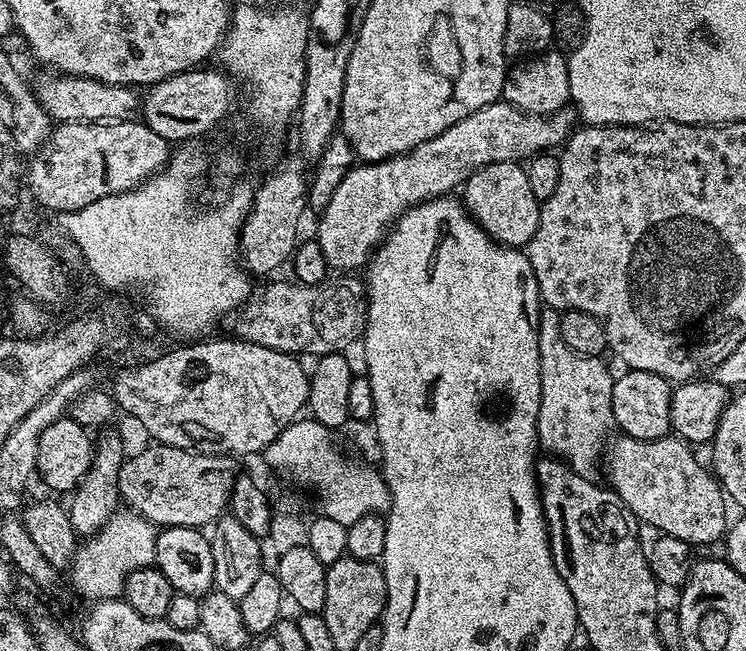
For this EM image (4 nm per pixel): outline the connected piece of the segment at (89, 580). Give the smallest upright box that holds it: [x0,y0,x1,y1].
[70,510,157,602]

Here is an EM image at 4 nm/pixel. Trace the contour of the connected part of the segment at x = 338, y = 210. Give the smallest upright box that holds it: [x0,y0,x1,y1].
[314,102,574,274]

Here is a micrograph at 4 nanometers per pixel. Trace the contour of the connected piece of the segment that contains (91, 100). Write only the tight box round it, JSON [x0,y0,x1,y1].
[34,74,142,122]

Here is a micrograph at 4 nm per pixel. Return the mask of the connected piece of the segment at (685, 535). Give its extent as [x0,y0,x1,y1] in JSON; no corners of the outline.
[602,434,727,546]

